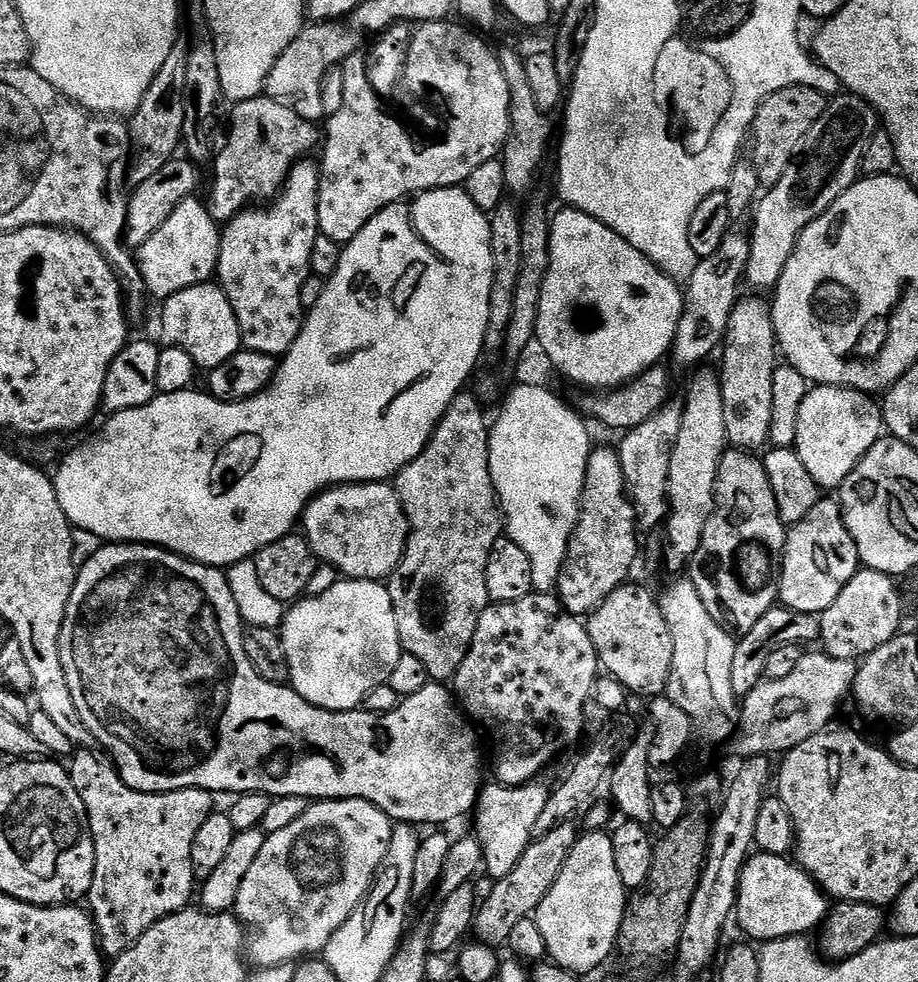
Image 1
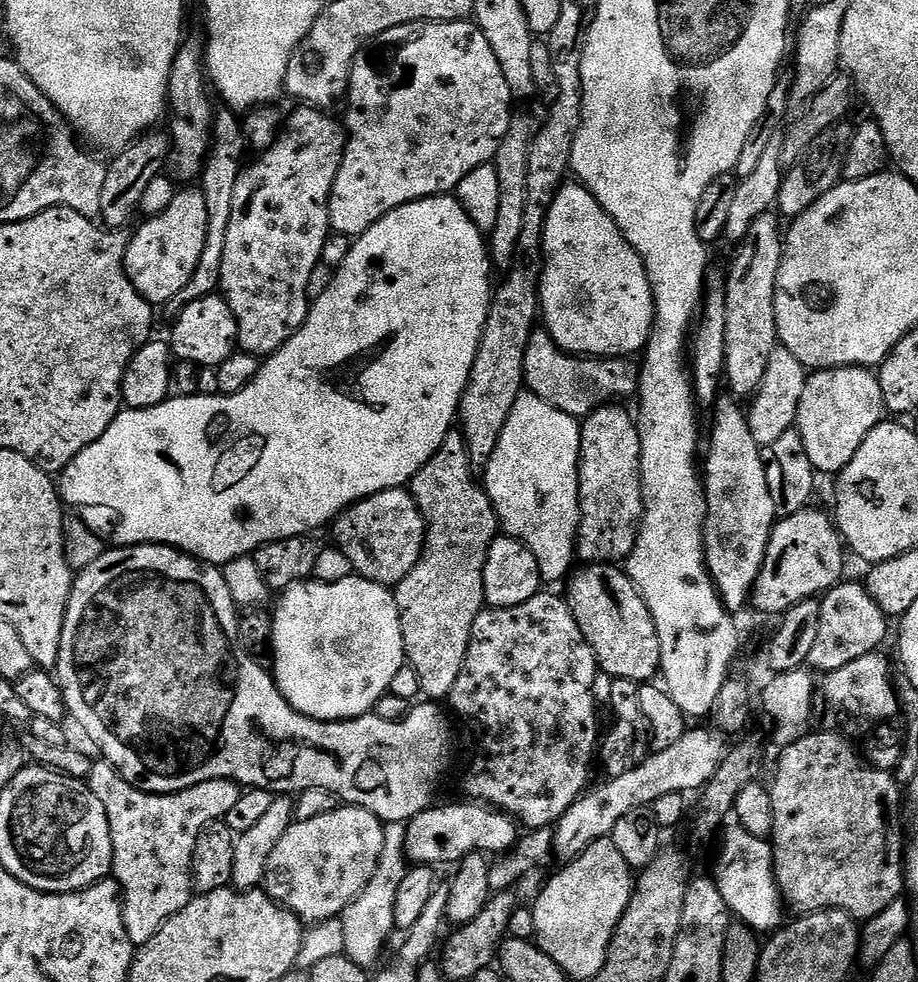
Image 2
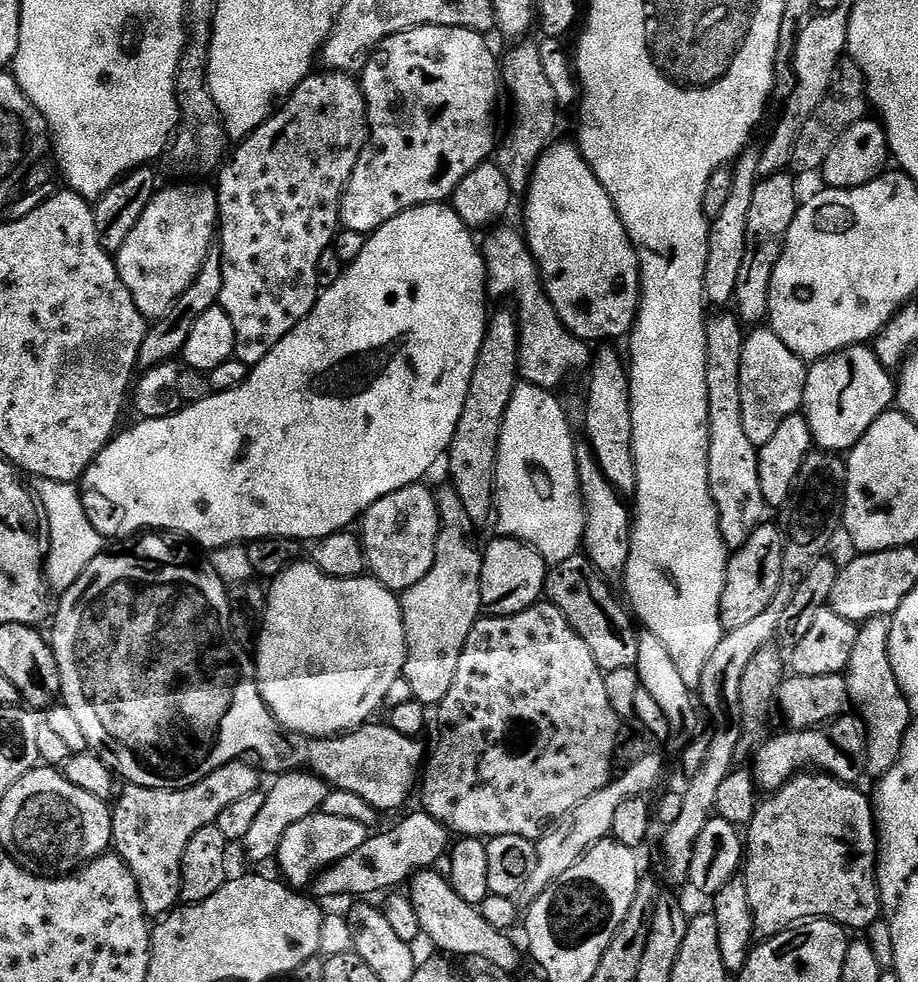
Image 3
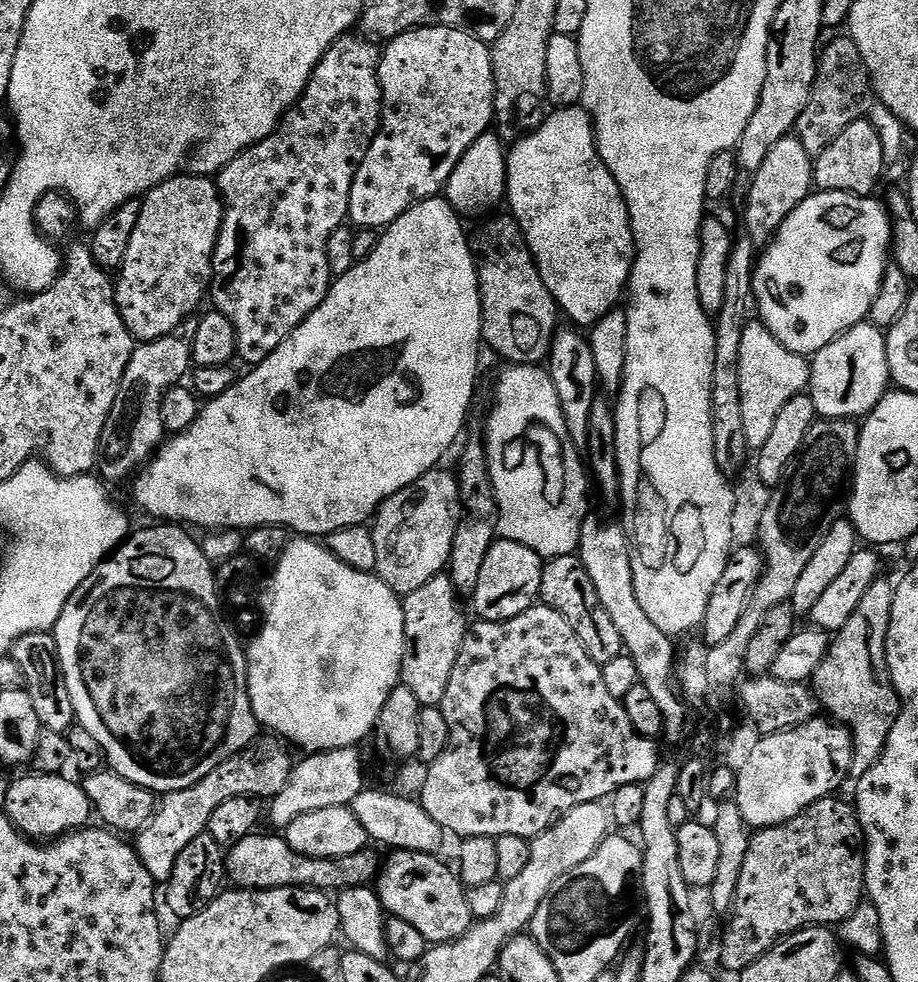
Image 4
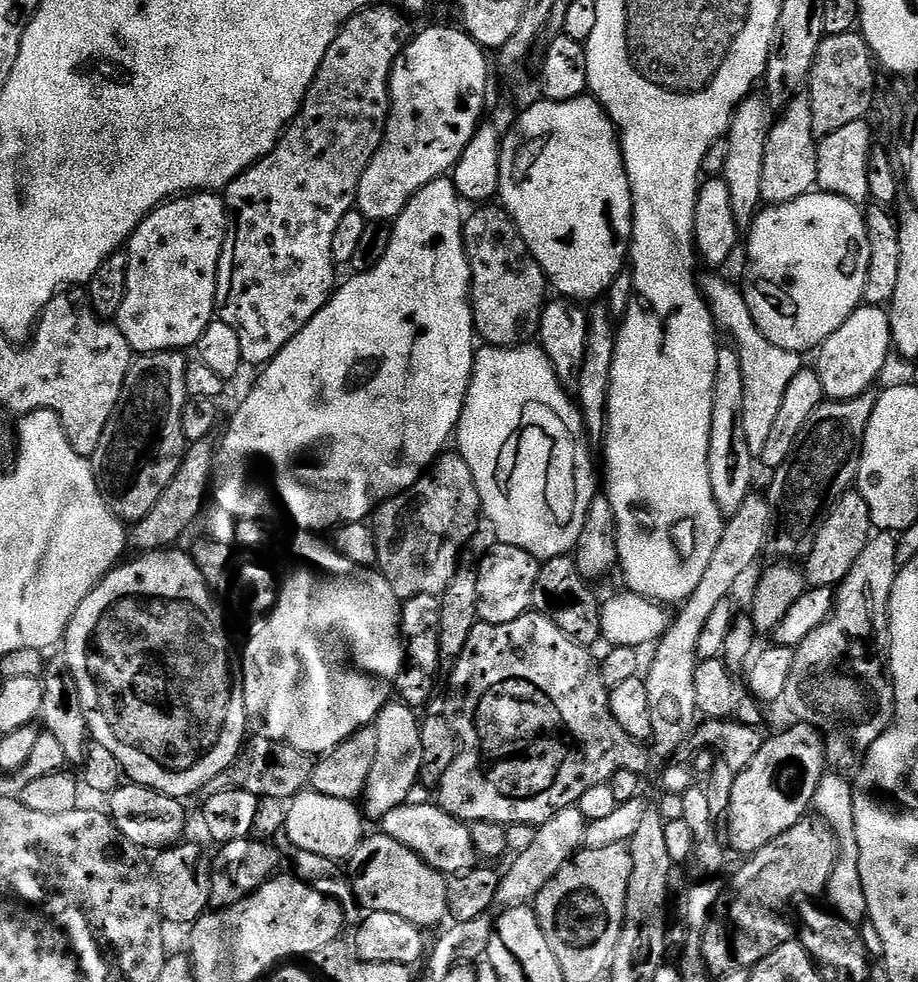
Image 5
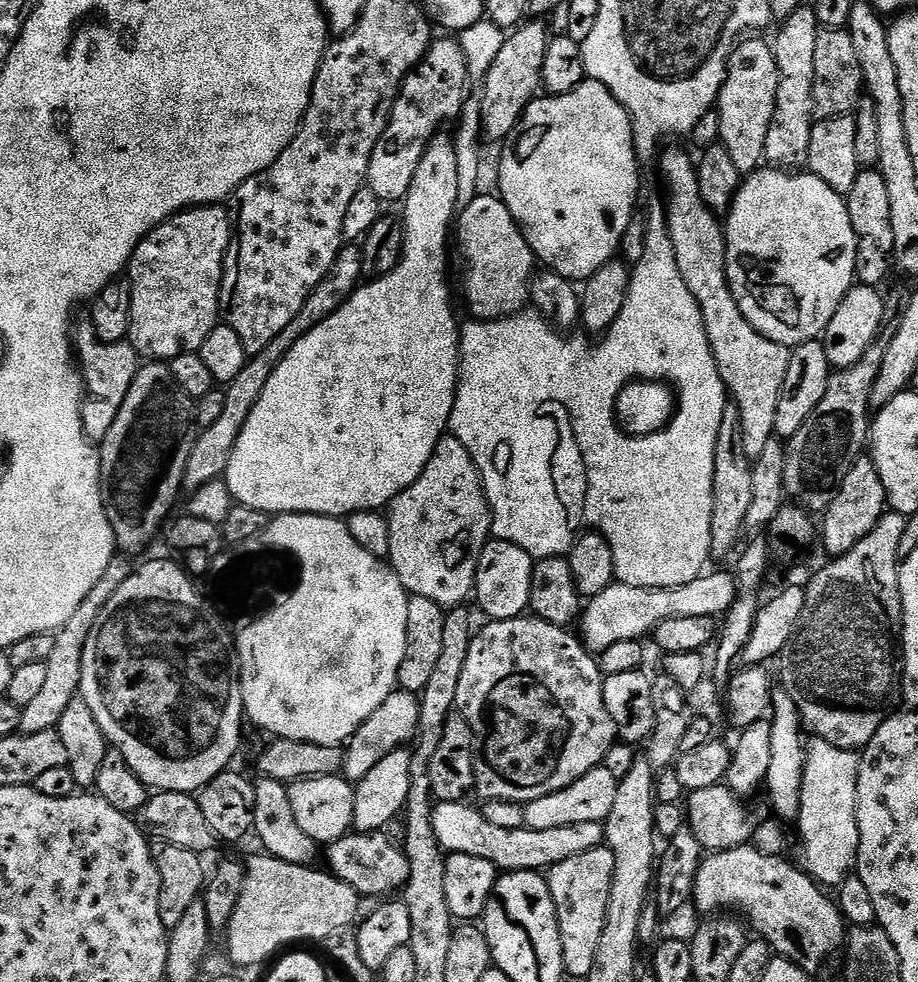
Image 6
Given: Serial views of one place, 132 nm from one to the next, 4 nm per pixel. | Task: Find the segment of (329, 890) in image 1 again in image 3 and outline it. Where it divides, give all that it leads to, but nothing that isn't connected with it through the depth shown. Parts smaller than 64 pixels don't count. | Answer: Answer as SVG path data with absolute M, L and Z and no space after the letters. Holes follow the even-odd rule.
M317 810L312 815L302 818L302 822L294 822L294 826L286 830L274 857L275 863L280 863L279 875L288 887L297 890L307 889L307 884L309 887L324 869L337 864L347 855L354 854L354 850L358 850L358 846L362 846L362 842L366 842L369 835L369 829L365 825L350 818L334 818L323 810Z

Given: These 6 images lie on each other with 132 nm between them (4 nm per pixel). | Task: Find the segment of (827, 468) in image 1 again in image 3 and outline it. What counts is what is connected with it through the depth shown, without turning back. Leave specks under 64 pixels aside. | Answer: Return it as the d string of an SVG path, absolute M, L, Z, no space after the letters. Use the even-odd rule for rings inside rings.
M855 344L853 348L844 348L833 356L817 360L809 367L804 391L804 406L802 415L808 420L812 438L817 449L837 454L847 453L864 437L864 431L872 425L882 413L893 407L896 394L894 376L889 369L878 362L871 347Z

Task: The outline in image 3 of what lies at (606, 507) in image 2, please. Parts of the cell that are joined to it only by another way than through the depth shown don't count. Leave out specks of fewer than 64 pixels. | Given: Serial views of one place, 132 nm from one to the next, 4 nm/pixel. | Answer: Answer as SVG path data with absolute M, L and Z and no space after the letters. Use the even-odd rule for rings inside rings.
M600 346L595 349L592 363L586 369L588 376L588 401L584 404L583 439L592 448L592 453L602 474L606 476L621 497L632 498L636 495L636 459L634 458L634 426L632 425L632 399L628 381L628 364L620 357L616 346Z

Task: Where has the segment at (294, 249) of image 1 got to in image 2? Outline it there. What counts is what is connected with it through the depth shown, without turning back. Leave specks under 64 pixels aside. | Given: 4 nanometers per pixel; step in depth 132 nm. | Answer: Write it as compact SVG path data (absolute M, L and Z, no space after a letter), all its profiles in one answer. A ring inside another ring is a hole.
M300 106L289 120L287 117L286 130L281 131L265 152L255 157L253 164L251 161L241 171L234 186L234 210L230 210L230 230L226 230L219 291L238 322L236 339L239 347L251 356L272 356L294 338L308 317L310 301L306 282L310 282L314 266L321 264L322 246L326 246L332 227L330 194L342 166L346 139L345 125L328 115L332 114L311 106Z

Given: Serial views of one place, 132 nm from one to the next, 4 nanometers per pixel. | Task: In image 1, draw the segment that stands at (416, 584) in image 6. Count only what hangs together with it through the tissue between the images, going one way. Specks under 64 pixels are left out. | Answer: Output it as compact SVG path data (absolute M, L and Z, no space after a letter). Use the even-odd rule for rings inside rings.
M388 482L374 484L342 484L324 489L304 509L302 528L303 539L312 548L312 555L321 565L335 568L341 577L350 580L383 581L392 575L404 557L404 543L408 540L408 520L396 496L393 485Z

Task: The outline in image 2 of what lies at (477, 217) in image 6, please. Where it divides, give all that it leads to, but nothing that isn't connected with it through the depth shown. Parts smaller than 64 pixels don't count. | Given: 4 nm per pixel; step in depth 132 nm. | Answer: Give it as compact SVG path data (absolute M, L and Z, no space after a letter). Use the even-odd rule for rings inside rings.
M546 330L533 331L524 355L524 388L542 402L550 402L554 410L577 418L617 402L628 402L640 391L639 367L624 358L585 358L562 351Z

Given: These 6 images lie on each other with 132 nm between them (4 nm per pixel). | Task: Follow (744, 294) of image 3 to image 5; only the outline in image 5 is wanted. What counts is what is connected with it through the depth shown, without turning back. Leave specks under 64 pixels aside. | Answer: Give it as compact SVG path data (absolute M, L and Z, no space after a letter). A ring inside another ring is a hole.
M792 106L784 116L773 123L768 131L766 154L762 162L762 194L761 201L765 205L785 204L797 200L799 196L807 196L817 187L818 158L816 146L818 137L812 132L812 114L807 107Z

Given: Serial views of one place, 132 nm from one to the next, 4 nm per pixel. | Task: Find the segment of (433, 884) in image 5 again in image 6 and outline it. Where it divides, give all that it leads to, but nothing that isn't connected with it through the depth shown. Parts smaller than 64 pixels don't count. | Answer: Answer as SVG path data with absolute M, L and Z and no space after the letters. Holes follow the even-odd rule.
M383 831L371 834L349 834L327 845L327 871L337 876L361 897L388 898L391 892L405 889L410 879L411 863L405 849L395 844Z

